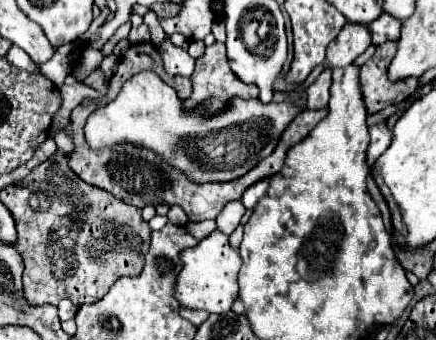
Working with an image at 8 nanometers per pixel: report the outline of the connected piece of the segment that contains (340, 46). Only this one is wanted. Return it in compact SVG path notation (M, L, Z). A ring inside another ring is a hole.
M346 23L340 35L328 45L326 61L332 67L346 67L370 47L370 29L360 23Z

